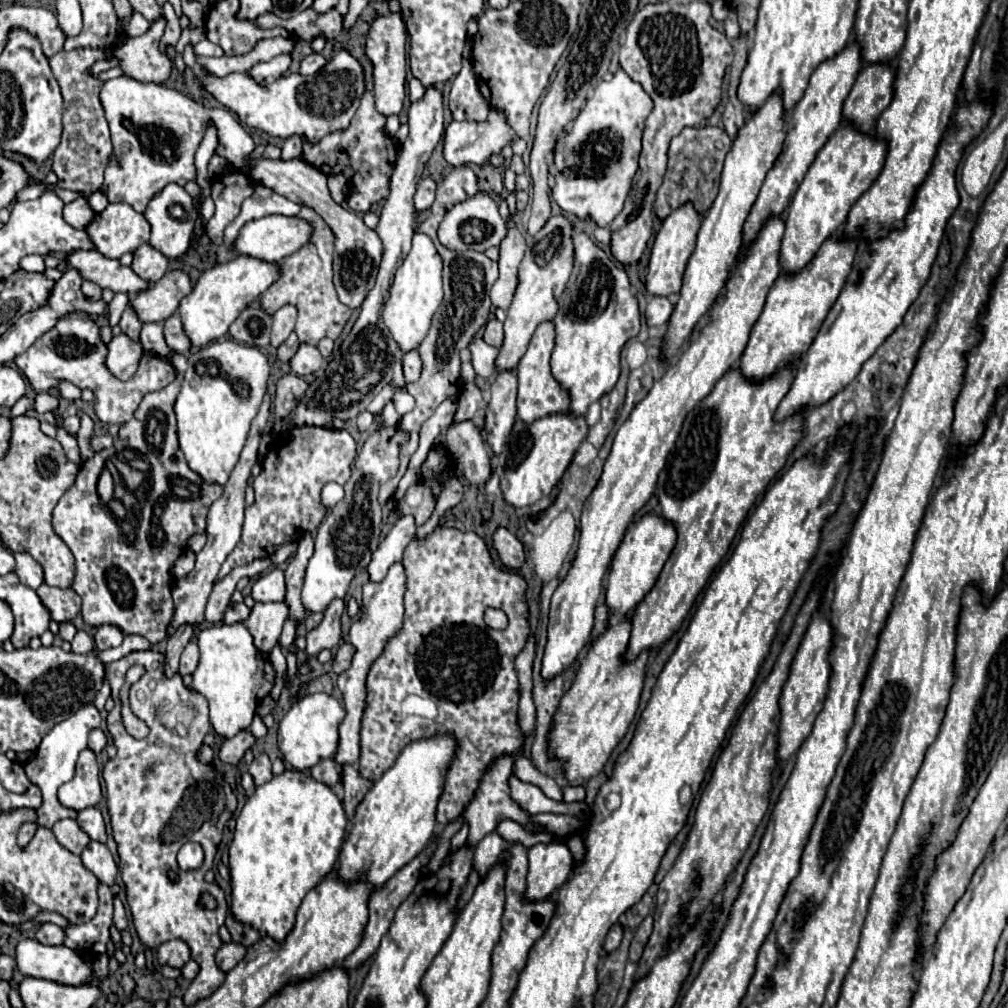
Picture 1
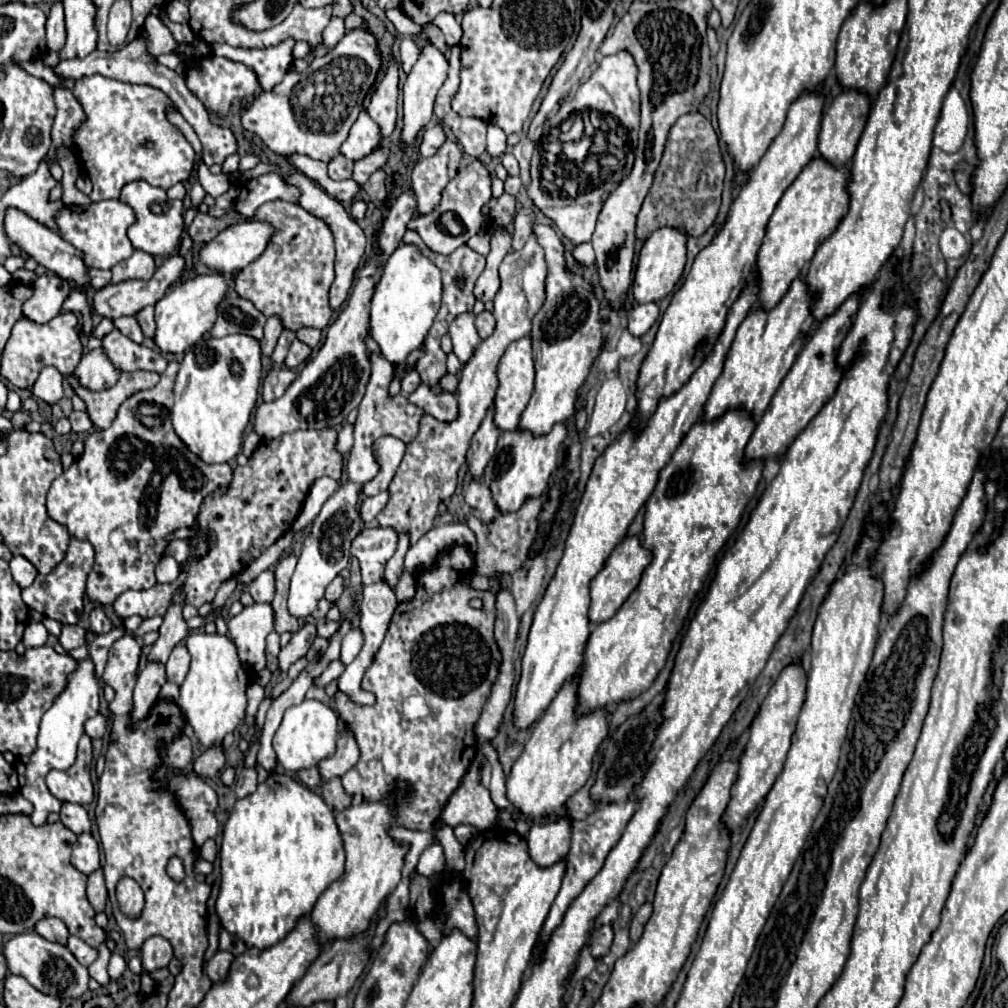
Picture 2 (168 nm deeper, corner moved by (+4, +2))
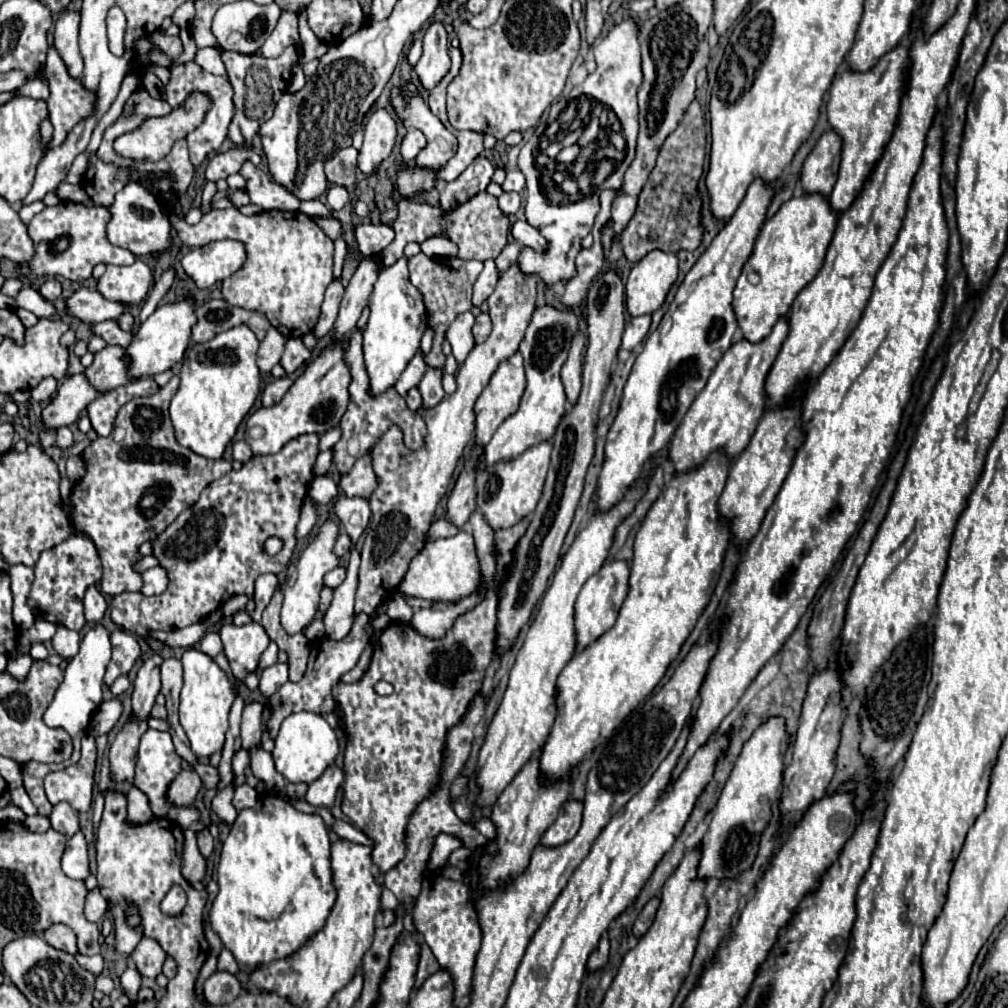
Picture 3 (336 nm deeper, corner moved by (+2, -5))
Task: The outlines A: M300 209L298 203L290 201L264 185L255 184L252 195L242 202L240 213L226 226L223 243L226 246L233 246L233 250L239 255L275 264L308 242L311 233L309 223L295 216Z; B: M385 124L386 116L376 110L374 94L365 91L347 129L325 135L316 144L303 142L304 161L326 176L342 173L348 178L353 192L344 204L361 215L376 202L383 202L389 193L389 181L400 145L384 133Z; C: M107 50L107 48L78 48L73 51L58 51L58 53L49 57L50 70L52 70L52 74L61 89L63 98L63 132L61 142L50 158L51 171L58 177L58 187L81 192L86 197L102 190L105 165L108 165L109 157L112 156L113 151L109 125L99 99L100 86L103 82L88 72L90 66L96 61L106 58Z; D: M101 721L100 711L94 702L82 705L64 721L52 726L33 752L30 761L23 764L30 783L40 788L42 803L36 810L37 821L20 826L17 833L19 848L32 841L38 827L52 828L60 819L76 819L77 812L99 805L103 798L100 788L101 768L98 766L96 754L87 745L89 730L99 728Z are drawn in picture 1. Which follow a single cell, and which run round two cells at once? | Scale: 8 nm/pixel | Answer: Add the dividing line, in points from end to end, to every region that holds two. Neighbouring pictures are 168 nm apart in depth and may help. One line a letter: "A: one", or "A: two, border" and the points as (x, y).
A: two, border (294, 216), (275, 213), (250, 220), (237, 231), (232, 241), (233, 245)
B: one
C: one
D: two, border (86, 748), (78, 755), (74, 774), (56, 791), (57, 799), (76, 812)

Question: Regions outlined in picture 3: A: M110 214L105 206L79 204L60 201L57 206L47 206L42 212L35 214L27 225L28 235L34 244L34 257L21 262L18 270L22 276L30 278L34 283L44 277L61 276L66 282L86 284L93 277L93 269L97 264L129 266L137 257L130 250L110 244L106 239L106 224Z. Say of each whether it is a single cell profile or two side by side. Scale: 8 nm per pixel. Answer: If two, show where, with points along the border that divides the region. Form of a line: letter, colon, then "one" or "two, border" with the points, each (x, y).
A: one

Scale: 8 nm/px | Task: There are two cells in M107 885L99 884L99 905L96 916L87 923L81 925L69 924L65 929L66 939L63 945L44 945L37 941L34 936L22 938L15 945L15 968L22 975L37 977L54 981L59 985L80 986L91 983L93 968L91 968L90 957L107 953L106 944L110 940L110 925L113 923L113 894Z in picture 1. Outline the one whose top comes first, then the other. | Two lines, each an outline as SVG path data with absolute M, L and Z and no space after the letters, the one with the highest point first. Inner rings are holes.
M99 884L99 905L96 916L81 925L69 924L65 929L63 945L80 952L85 957L107 953L106 944L110 940L110 925L113 923L113 894L107 885Z
M30 936L22 938L15 947L15 968L24 976L47 979L59 985L73 987L87 985L92 981L94 974L90 959L66 945L44 945L37 941L34 936Z

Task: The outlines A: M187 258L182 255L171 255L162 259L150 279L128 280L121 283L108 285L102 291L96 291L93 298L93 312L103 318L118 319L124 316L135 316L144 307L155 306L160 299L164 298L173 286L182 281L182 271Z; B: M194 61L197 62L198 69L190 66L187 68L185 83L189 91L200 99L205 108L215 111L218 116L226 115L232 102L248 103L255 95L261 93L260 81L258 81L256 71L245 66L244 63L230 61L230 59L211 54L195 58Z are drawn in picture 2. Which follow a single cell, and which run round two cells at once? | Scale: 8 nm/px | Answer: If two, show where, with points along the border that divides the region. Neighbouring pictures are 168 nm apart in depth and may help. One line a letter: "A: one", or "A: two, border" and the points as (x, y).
A: one
B: one

